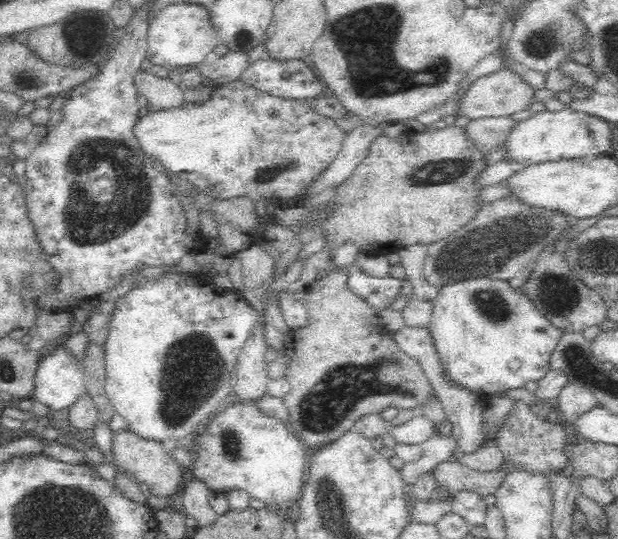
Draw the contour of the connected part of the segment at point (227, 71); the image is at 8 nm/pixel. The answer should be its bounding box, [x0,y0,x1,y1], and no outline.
[199,49,254,85]

